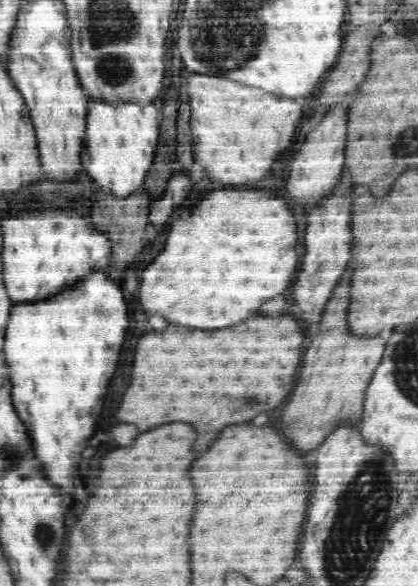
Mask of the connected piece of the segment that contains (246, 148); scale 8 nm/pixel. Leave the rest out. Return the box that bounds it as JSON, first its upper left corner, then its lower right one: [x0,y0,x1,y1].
[187,74,309,184]

